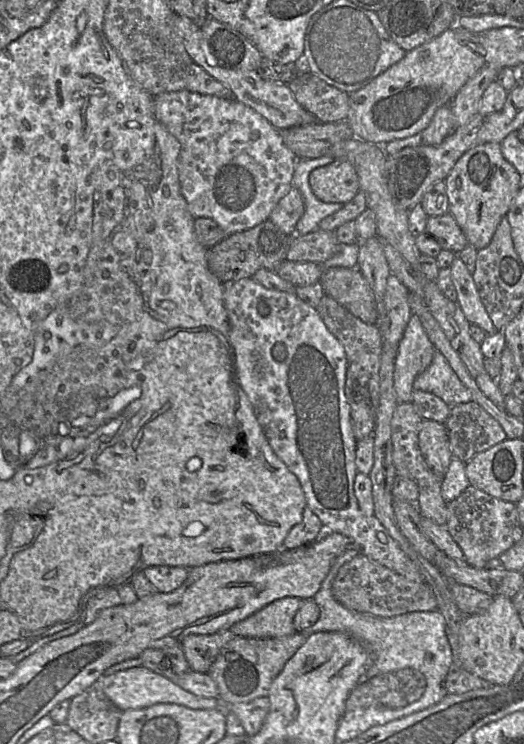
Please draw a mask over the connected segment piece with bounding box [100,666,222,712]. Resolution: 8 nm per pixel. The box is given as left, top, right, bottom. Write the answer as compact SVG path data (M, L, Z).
M143 666L101 677L100 680L105 695L122 712L143 709L159 703L178 704L198 710L221 708L222 705L219 698L204 698L193 695L183 690L168 678Z

